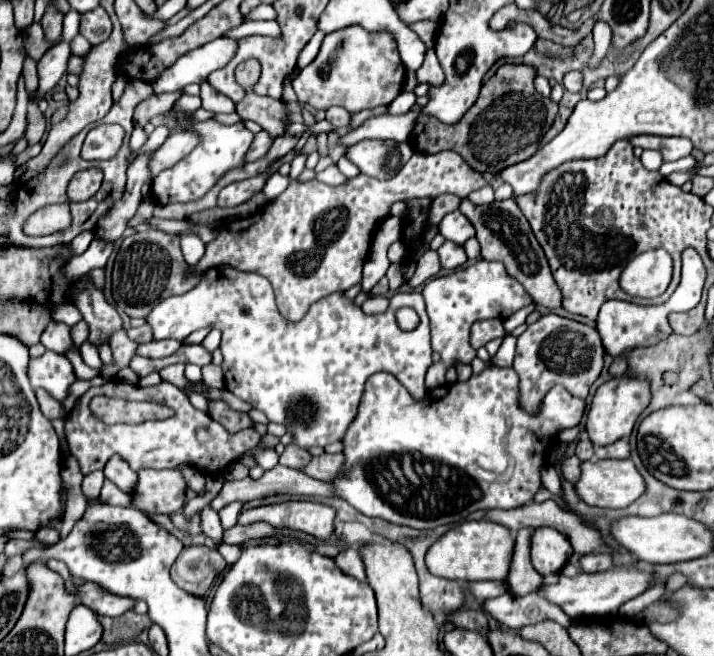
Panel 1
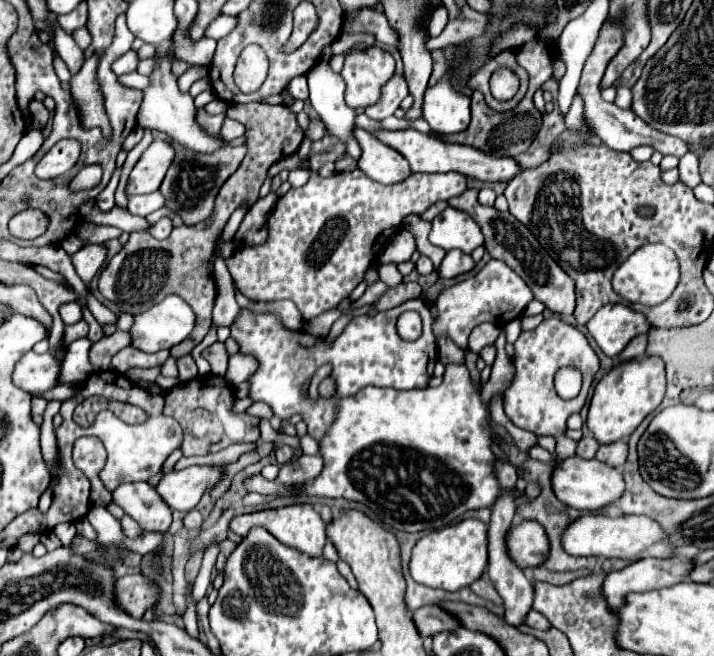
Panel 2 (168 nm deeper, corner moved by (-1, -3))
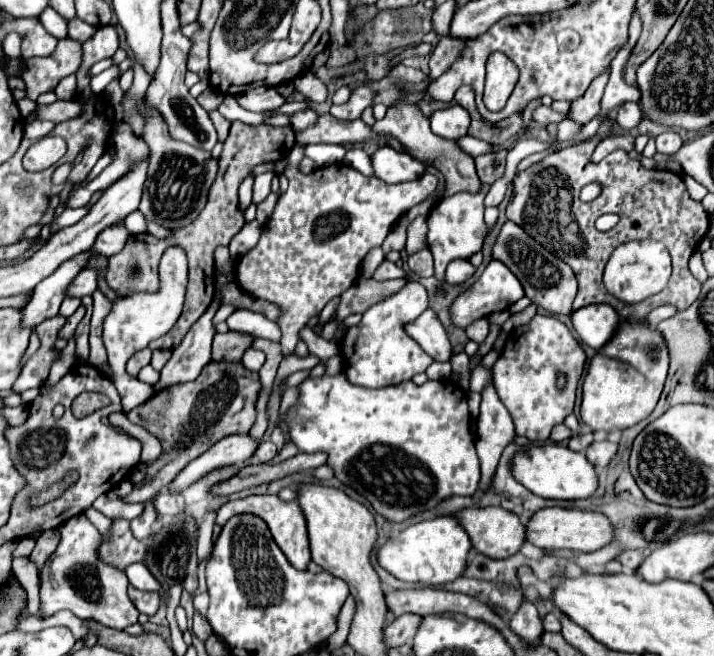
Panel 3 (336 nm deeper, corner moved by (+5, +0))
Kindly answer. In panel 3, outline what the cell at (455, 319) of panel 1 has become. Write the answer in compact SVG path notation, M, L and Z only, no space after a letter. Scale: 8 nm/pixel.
M491 260L487 264L487 268L483 270L483 274L479 276L479 280L469 288L465 290L463 294L459 294L455 298L455 302L451 304L449 308L449 316L451 316L451 322L457 326L457 328L467 328L471 322L475 320L481 320L481 318L487 318L489 314L493 312L503 312L503 310L509 310L519 298L523 298L525 292L519 284L519 280L515 278L515 274L499 260Z

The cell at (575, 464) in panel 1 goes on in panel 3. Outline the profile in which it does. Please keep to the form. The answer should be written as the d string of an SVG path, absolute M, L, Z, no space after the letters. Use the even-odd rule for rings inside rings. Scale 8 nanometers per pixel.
M537 314L529 324L515 328L501 350L499 360L493 366L493 384L499 400L509 410L517 436L527 436L533 442L549 440L551 430L563 424L565 416L573 412L577 382L583 374L587 354L573 338L569 328L555 316ZM557 372L569 376L569 384L559 394L555 386Z

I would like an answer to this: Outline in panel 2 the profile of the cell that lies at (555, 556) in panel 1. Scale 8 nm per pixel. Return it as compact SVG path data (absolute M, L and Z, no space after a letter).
M523 521L507 533L507 553L521 567L539 567L549 553L549 539L537 521Z

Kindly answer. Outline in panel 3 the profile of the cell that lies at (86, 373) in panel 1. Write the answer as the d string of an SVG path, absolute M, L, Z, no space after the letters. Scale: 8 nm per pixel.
M81 270L73 282L67 286L65 296L69 298L83 298L87 294L93 294L97 288L97 272L95 270Z

